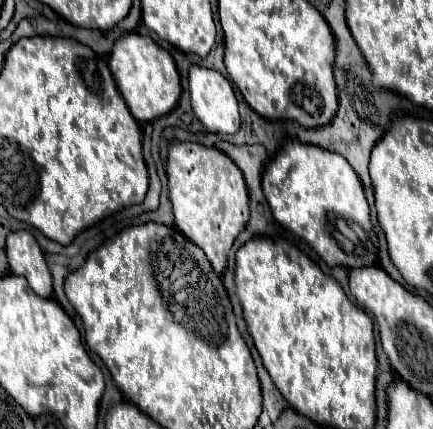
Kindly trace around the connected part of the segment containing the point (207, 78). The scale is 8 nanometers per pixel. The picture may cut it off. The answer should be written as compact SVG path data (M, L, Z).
M190 67L190 99L194 115L212 133L236 133L240 127L238 101L232 83L214 69Z

